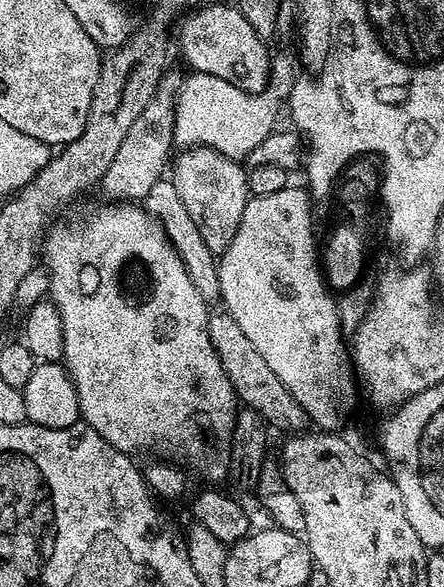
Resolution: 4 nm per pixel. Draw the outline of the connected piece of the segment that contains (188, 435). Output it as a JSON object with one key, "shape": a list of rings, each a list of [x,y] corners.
{"shape":[[[132,202],[105,203],[107,206],[98,206],[93,210],[86,206],[78,210],[67,222],[59,221],[51,225],[41,247],[40,258],[44,263],[44,269],[50,277],[50,292],[48,298],[59,310],[63,322],[63,354],[61,361],[70,373],[70,379],[74,381],[74,387],[78,393],[78,413],[81,421],[91,426],[101,436],[103,442],[112,444],[112,448],[123,450],[131,456],[137,455],[137,450],[151,450],[154,456],[162,460],[173,460],[181,464],[187,471],[199,474],[207,478],[207,483],[218,484],[228,474],[228,458],[216,447],[210,446],[210,438],[229,439],[234,431],[234,415],[239,409],[238,395],[232,388],[232,380],[224,372],[220,360],[215,356],[212,342],[208,340],[206,325],[210,319],[208,304],[196,292],[196,284],[192,284],[192,276],[188,276],[188,268],[180,260],[180,256],[174,251],[174,245],[166,239],[166,233],[162,231],[162,225],[154,215],[146,211],[141,205]]]}

